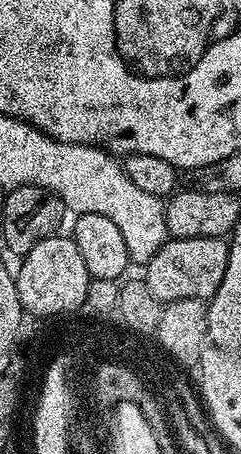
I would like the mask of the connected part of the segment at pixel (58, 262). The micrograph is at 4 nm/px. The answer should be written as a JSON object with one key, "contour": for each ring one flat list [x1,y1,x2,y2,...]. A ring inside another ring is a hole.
{"contour":[[55,235,48,239,40,239,26,257,21,258,19,269,16,269,18,294,23,310,27,314,35,313,40,319,54,319,61,315,69,315,81,310,87,304,87,295,91,283,88,267,84,267,84,255,80,255,80,247,76,247,73,236]]}

